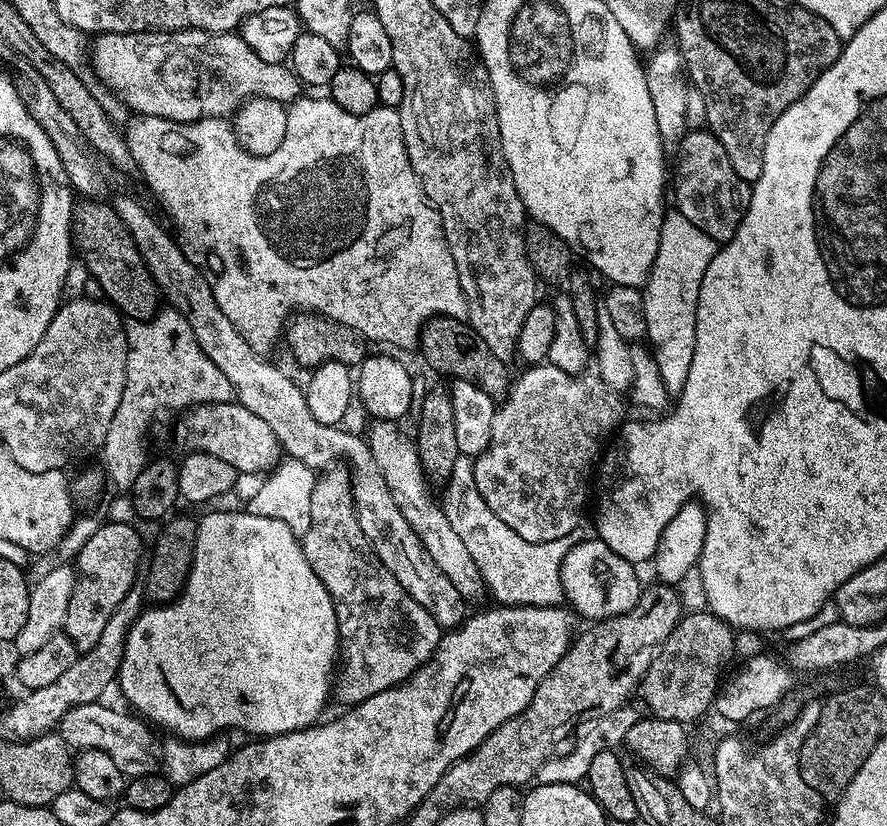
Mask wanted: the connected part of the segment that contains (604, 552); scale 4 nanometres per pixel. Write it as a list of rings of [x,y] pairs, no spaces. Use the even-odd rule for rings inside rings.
[[[599,538],[572,544],[561,561],[561,585],[564,587],[563,599],[570,605],[577,617],[585,616],[585,621],[605,620],[618,614],[626,614],[638,602],[642,583],[636,577],[637,569]],[[572,603],[572,604],[571,604]],[[580,615],[580,616],[579,616]]]

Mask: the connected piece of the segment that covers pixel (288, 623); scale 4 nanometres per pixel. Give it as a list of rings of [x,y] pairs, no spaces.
[[[245,510],[212,512],[209,516],[199,517],[192,567],[188,570],[188,578],[180,595],[175,600],[148,607],[152,608],[144,608],[128,628],[118,686],[120,684],[121,694],[128,699],[127,707],[157,729],[165,728],[166,731],[181,736],[179,739],[184,742],[204,742],[220,734],[223,728],[241,728],[242,731],[249,732],[249,737],[263,738],[281,736],[283,732],[297,732],[299,728],[311,728],[321,719],[320,711],[323,710],[324,703],[328,700],[328,691],[332,688],[332,667],[336,664],[336,651],[339,653],[342,648],[341,623],[336,618],[334,602],[326,586],[322,586],[310,562],[306,562],[301,541],[286,523],[274,518],[258,517]]]

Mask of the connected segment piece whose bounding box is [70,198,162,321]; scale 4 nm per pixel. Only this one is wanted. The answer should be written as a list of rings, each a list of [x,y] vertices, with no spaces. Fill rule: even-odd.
[[[84,198],[71,209],[70,236],[74,241],[75,251],[87,269],[87,275],[101,288],[103,299],[107,300],[121,317],[129,321],[147,320],[158,311],[162,296],[152,275],[134,246],[130,234],[118,218],[111,203],[99,204],[96,198]]]

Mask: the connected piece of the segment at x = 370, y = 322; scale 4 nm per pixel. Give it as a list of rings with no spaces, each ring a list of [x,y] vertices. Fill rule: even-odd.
[[[306,96],[297,98],[287,105],[286,138],[282,138],[282,146],[278,146],[274,154],[265,156],[251,156],[236,141],[231,123],[219,116],[192,120],[188,124],[180,124],[176,120],[157,116],[141,115],[127,121],[126,139],[130,146],[130,154],[134,154],[139,175],[141,177],[144,175],[145,182],[152,187],[152,192],[160,199],[161,206],[172,215],[177,228],[175,231],[189,236],[194,243],[201,244],[204,248],[213,248],[220,255],[220,277],[217,280],[213,279],[211,285],[222,314],[230,318],[230,322],[240,331],[242,338],[246,338],[251,348],[264,354],[268,354],[268,351],[275,346],[276,339],[279,336],[281,339],[282,336],[282,320],[276,317],[276,292],[286,303],[293,304],[293,309],[327,316],[329,321],[361,333],[365,341],[377,340],[380,344],[393,344],[396,348],[415,349],[424,322],[432,316],[449,316],[455,320],[467,321],[466,298],[458,282],[458,270],[454,266],[454,258],[444,237],[444,224],[440,221],[440,213],[428,203],[418,174],[406,154],[399,111],[395,108],[377,106],[366,114],[355,116],[342,111],[330,98],[315,100],[312,96]]]

